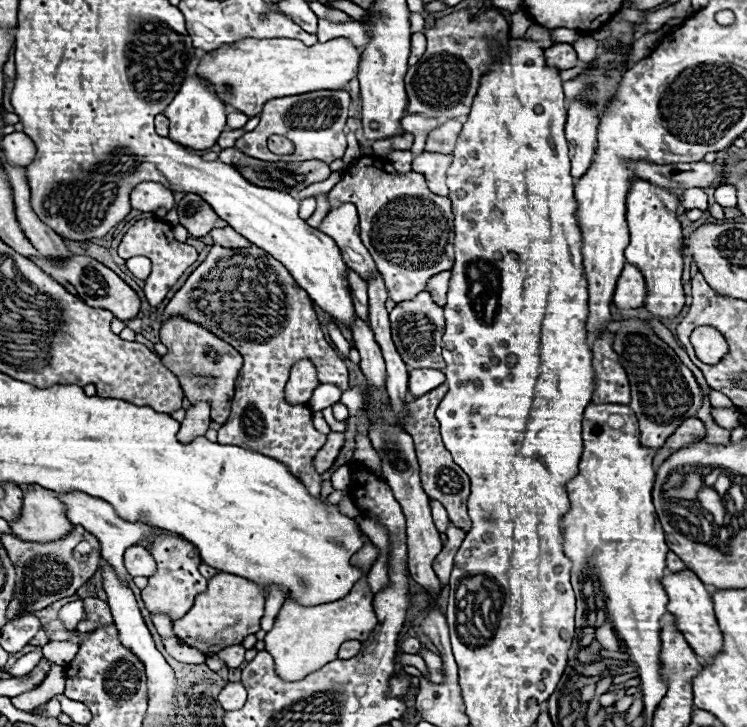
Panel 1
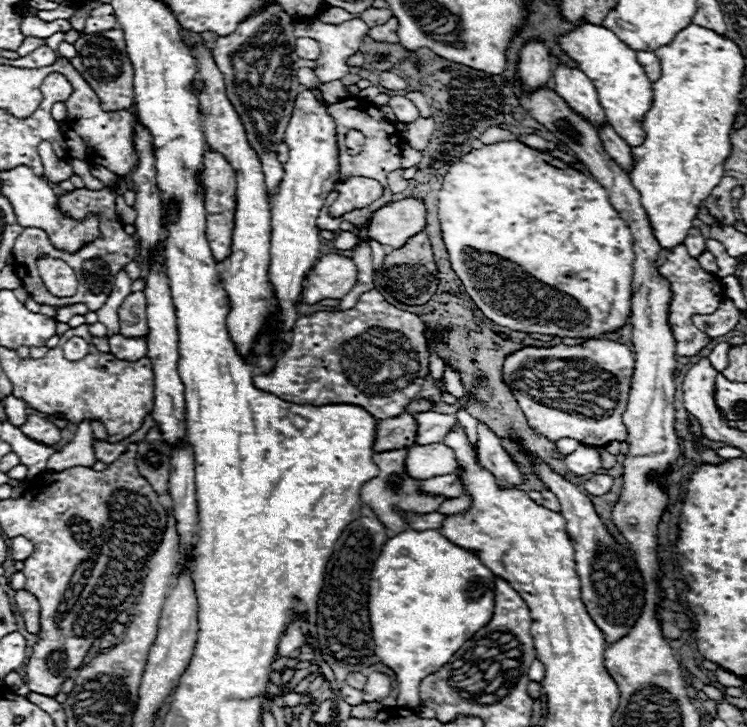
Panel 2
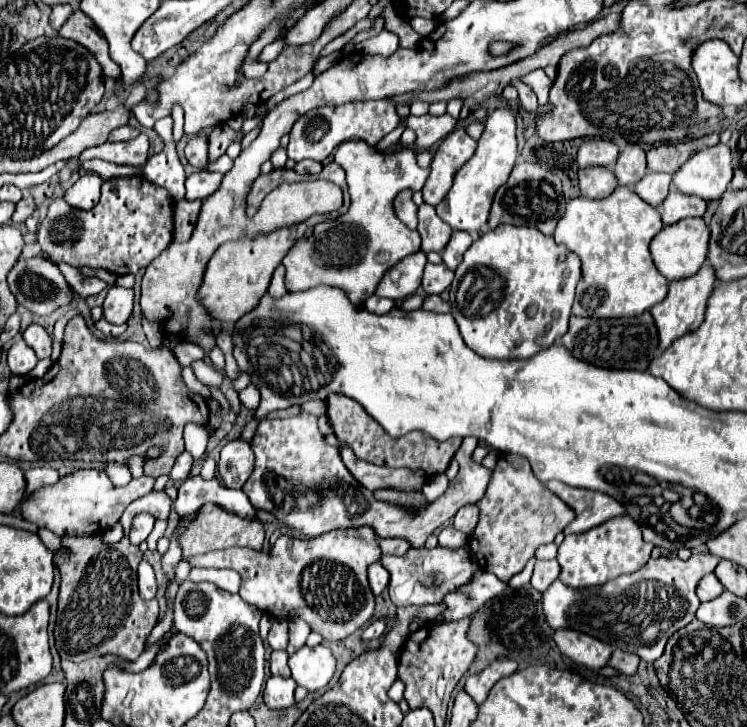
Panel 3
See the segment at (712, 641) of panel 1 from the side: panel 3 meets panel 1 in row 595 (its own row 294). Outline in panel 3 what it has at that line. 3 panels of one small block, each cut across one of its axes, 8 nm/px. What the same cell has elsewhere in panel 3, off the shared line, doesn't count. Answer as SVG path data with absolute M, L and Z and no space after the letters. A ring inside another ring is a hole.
M704 264L698 274L690 276L690 278L682 278L678 282L670 282L670 290L668 290L668 296L654 304L654 308L650 310L652 318L654 318L654 324L658 328L658 344L660 344L660 350L666 350L676 338L696 330L702 320L704 320L704 308L706 308L706 300L712 292L712 284L714 284L716 276L714 276L714 270L710 264Z

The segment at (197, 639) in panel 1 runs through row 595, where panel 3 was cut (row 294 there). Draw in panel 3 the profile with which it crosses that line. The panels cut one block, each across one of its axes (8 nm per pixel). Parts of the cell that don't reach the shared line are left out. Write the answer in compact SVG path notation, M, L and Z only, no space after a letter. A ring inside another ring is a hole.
M328 212L328 214L314 214L304 222L304 224L294 224L290 228L278 228L270 234L258 234L256 238L240 238L222 244L214 256L208 262L208 268L204 272L204 282L200 286L200 300L208 308L210 316L228 324L234 324L240 316L250 312L258 300L266 294L272 272L276 266L282 262L290 246L304 236L304 232L324 220L338 218L338 212Z

